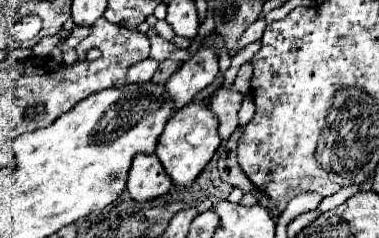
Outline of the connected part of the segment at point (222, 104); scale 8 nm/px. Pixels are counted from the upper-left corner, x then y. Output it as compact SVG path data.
M220 88L210 98L210 108L220 120L220 138L228 140L238 128L238 110L244 96L236 88Z

